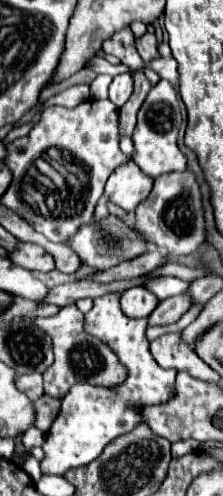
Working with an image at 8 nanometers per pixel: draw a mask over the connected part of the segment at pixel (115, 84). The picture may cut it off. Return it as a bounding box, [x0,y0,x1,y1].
[109,73,133,107]

